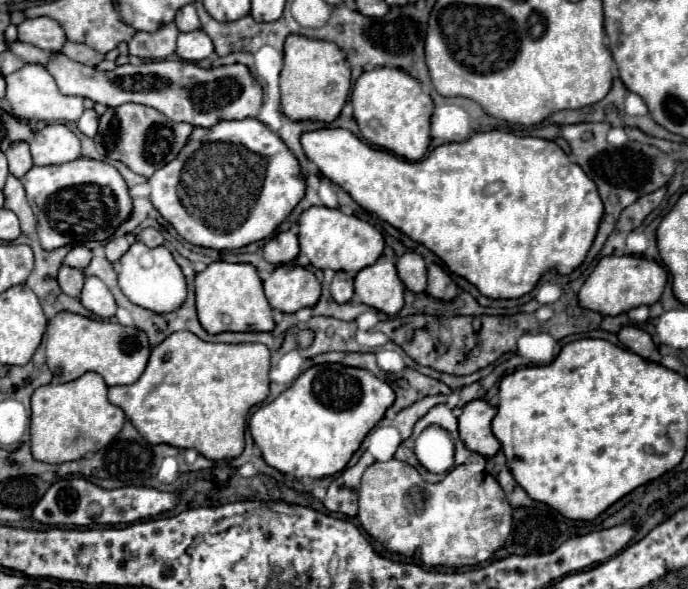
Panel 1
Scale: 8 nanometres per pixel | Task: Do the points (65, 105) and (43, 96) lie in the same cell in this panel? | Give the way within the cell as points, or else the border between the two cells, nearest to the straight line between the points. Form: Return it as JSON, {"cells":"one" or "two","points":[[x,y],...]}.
{"cells":"one","points":[[54,100]]}

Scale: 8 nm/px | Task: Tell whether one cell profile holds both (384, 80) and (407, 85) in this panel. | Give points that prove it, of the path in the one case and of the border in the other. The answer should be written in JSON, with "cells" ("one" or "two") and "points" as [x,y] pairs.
{"cells":"one","points":[[395,83]]}

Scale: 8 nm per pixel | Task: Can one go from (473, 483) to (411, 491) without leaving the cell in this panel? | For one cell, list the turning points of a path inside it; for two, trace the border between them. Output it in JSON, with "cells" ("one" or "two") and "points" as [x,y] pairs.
{"cells":"one","points":[[442,490]]}

